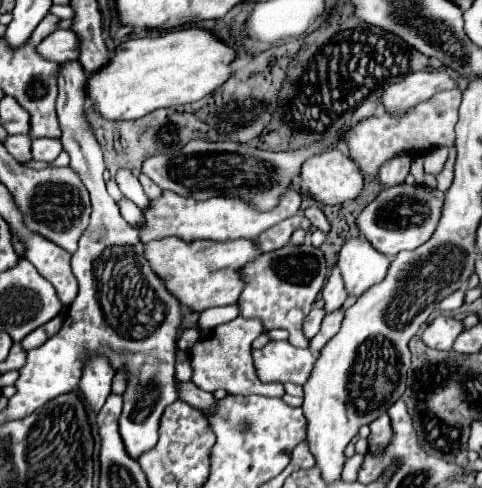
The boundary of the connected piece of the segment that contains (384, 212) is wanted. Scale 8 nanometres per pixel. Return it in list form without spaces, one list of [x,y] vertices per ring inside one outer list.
[[[396,185],[392,189],[380,191],[380,195],[358,215],[356,227],[360,231],[360,237],[368,239],[376,251],[394,257],[400,251],[410,251],[420,247],[432,237],[432,231],[438,225],[438,219],[442,215],[444,205],[444,193],[430,191],[426,187],[418,185]]]

